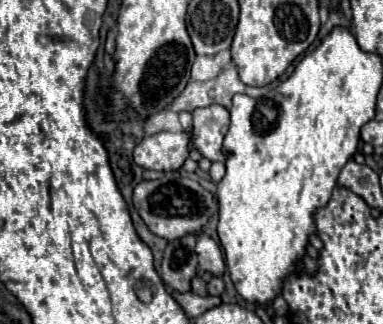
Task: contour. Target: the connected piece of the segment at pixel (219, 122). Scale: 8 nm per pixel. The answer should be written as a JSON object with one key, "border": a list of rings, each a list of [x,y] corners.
{"border":[[[220,105],[204,107],[194,111],[194,139],[190,147],[196,147],[202,157],[210,161],[224,161],[228,151],[224,151],[224,135],[228,133],[228,109]]]}

